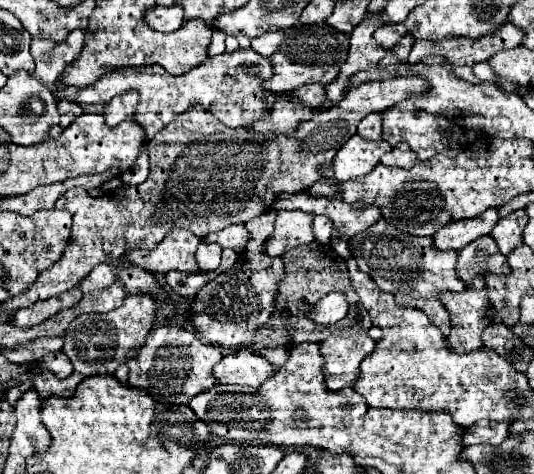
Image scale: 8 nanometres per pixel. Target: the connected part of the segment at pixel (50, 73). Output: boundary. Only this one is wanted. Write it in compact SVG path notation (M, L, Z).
M82 30L70 32L70 38L58 44L52 44L52 40L34 38L30 48L36 62L34 76L40 78L44 84L52 86L58 80L58 76L64 72L64 68L78 58L78 52L82 52L82 44L84 44Z

